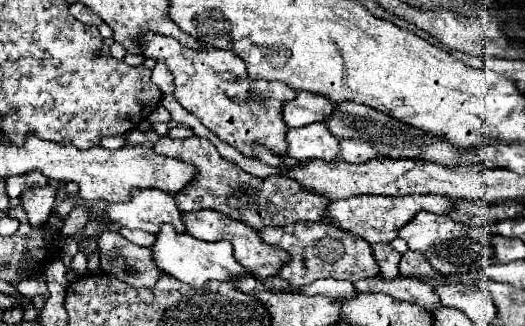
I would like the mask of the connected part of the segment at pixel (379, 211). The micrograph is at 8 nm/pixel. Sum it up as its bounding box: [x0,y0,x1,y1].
[326,195,452,243]

